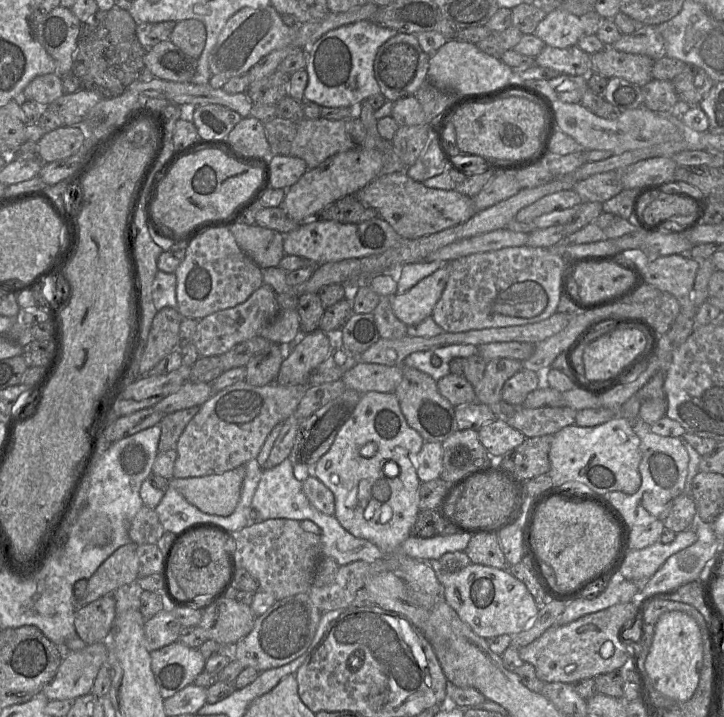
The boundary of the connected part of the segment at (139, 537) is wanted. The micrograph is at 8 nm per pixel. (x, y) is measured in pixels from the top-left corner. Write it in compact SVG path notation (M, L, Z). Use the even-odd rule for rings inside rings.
M143 506L130 523L128 534L136 545L156 544L165 532L154 509Z

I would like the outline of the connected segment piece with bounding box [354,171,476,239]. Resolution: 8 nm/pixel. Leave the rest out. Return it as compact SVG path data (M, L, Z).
M405 171L379 175L354 195L362 203L374 208L378 217L407 239L416 239L461 224L476 213L472 197L453 189L428 188L411 179Z

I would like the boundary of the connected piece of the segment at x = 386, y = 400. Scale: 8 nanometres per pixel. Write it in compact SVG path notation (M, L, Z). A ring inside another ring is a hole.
M367 392L361 394L350 417L311 474L333 493L334 516L346 531L374 543L385 557L397 558L399 568L393 573L411 590L442 597L442 585L431 564L400 552L401 544L412 535L420 511L421 482L415 460L424 442L420 434L408 425L394 393Z

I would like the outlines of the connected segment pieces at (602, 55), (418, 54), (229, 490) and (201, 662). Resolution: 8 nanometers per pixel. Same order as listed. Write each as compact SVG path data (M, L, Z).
M605 47L590 56L590 73L606 78L622 78L642 87L653 79L654 62L647 55L625 53Z
M398 33L387 40L379 47L373 64L374 76L381 94L388 102L414 96L427 81L429 60L430 55L422 50L413 34Z
M245 465L238 466L222 474L190 478L172 478L169 486L174 487L182 496L200 511L217 516L231 515L240 499L241 487L245 476Z
M178 641L150 653L151 669L164 700L192 684L204 671L206 659L199 649Z

